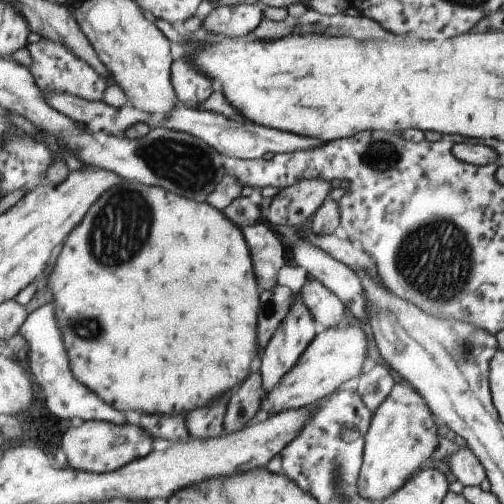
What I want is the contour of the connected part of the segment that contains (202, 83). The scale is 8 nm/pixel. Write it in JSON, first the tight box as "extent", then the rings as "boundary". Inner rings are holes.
{"extent":[172,51,215,109],"boundary":[[[179,51],[172,64],[172,83],[178,100],[188,107],[199,109],[215,92],[214,80],[202,73],[189,53]]]}

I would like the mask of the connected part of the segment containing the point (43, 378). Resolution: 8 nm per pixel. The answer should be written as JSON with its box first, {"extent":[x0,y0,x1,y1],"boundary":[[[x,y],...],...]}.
{"extent":[19,299,125,424],"boundary":[[[50,299],[42,306],[29,313],[29,316],[20,326],[19,335],[21,335],[30,344],[28,353],[29,362],[31,362],[31,372],[37,380],[37,384],[43,388],[47,404],[51,412],[63,420],[71,418],[80,418],[82,421],[98,420],[109,421],[115,424],[125,424],[125,414],[122,411],[117,412],[116,408],[109,406],[105,400],[90,388],[87,388],[72,371],[72,362],[69,360],[65,342],[61,330],[59,330],[59,321],[54,309],[54,302]]]}

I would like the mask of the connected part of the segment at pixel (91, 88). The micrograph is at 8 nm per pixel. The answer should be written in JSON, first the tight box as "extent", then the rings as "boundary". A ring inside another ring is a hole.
{"extent":[27,38,110,101],"boundary":[[[41,38],[36,43],[28,44],[27,49],[33,59],[29,68],[36,83],[45,93],[69,93],[88,101],[103,100],[103,92],[107,90],[110,82],[101,77],[94,67],[81,60],[81,57],[70,51],[64,44]]]}

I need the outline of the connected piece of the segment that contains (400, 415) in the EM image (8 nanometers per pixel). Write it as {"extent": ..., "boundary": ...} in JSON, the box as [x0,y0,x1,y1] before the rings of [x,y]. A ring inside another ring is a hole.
{"extent":[358,381,437,501],"boundary":[[[405,381],[393,383],[389,394],[379,403],[372,412],[367,432],[364,436],[364,449],[362,452],[362,463],[358,476],[358,492],[362,497],[370,501],[384,499],[395,492],[417,469],[422,468],[421,462],[429,459],[433,448],[437,444],[437,424],[431,411],[427,408],[425,401],[417,391]]]}

